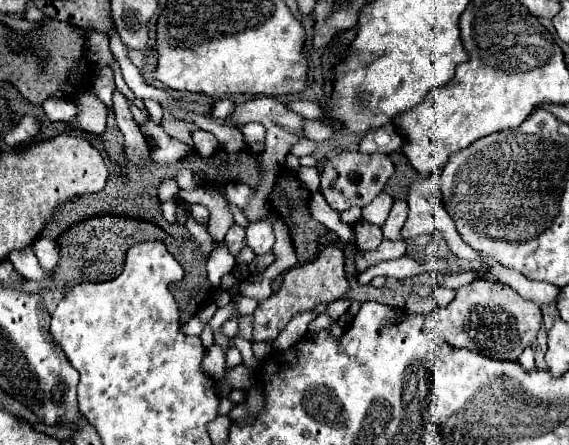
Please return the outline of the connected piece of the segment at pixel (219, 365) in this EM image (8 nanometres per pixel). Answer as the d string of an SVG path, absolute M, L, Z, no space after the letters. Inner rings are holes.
M210 346L204 356L204 370L212 374L212 378L224 378L226 372L226 354L220 346Z

